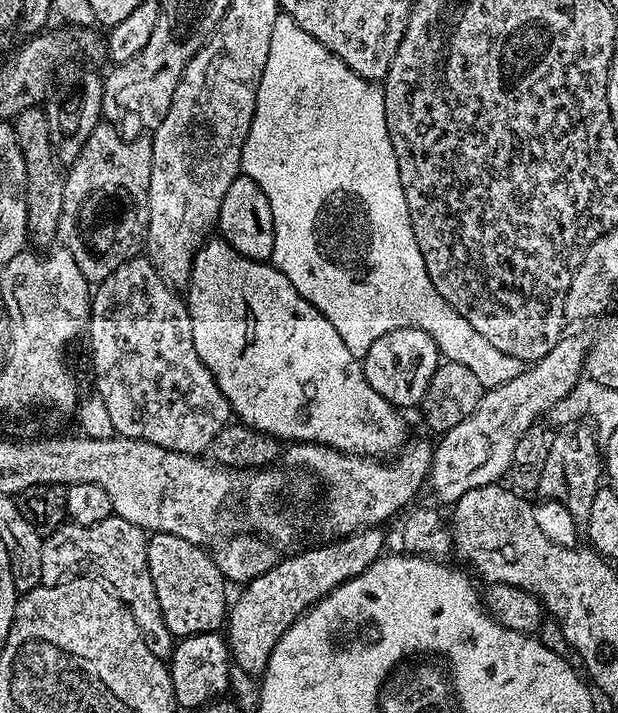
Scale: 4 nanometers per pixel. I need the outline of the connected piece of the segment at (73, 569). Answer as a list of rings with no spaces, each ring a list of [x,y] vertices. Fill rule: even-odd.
[[[115,514],[107,516],[94,526],[82,526],[71,522],[43,537],[41,585],[63,584],[69,578],[98,580],[108,585],[117,598],[132,611],[134,622],[150,650],[159,660],[167,661],[172,655],[174,637],[158,606],[158,594],[154,594],[154,578],[150,578],[148,565],[149,533],[143,528],[126,522]]]

